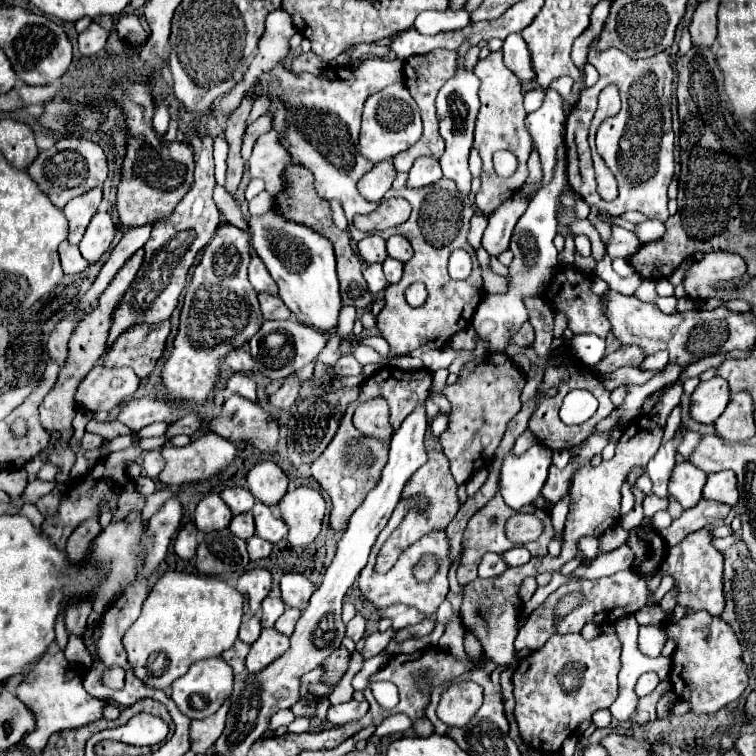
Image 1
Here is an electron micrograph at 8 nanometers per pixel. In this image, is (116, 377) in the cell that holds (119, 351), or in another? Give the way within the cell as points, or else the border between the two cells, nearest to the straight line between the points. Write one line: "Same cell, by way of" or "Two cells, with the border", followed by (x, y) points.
Two cells, with the border (101, 363), (104, 366), (107, 366), (108, 368), (131, 368), (138, 375), (138, 378), (140, 380)

